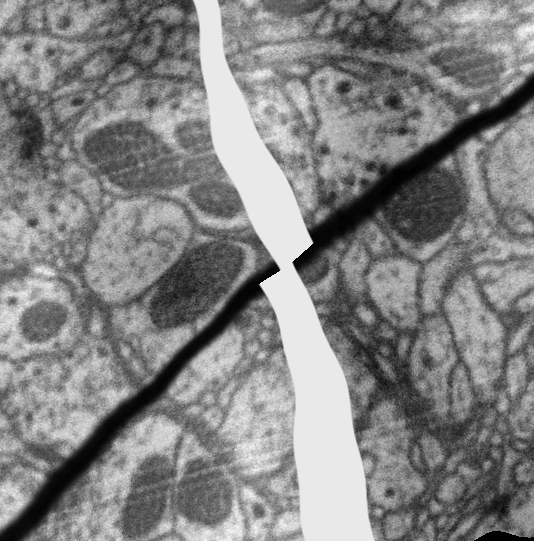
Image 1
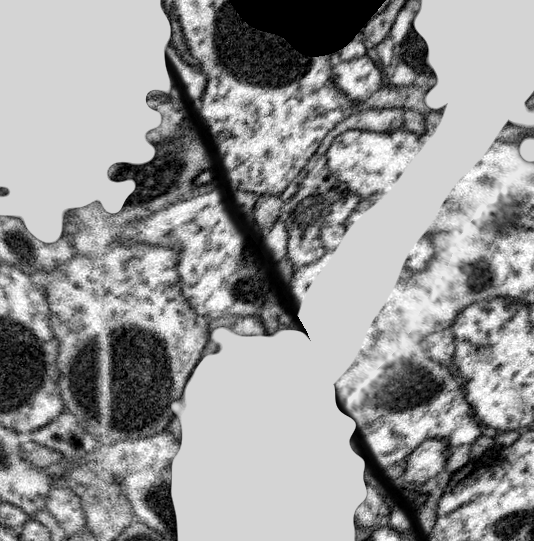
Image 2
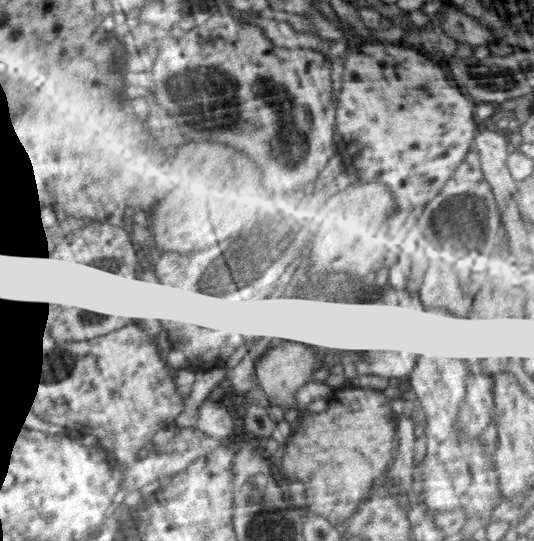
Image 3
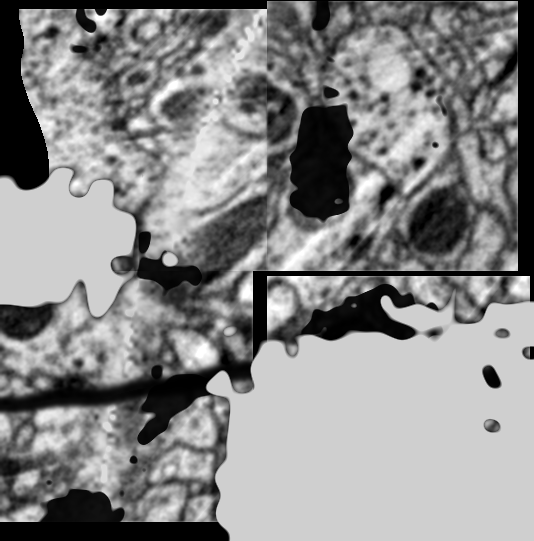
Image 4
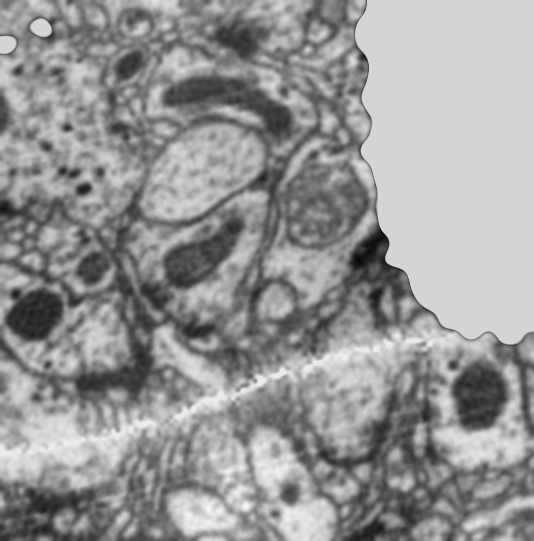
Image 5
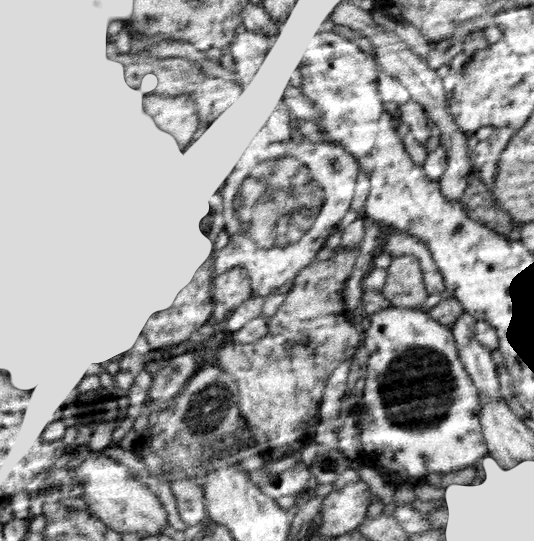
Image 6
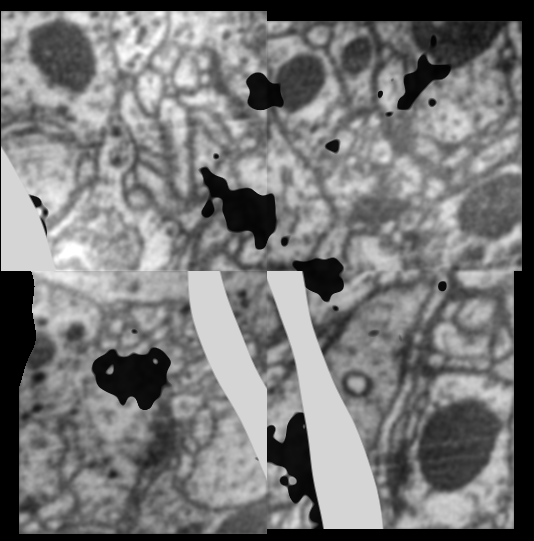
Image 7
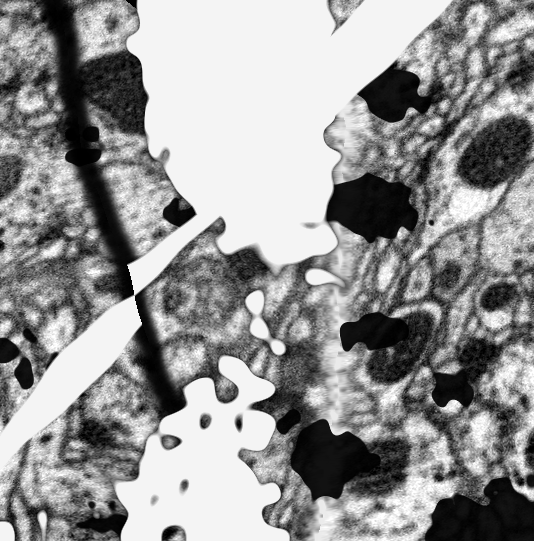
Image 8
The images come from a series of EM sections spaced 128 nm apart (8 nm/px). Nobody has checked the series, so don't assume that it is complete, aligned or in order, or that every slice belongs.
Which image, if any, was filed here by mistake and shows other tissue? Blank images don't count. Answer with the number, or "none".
2

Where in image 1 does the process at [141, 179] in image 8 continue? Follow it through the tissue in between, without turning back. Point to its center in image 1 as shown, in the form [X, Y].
[139, 238]

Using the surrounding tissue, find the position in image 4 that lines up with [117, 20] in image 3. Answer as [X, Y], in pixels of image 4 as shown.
[106, 56]

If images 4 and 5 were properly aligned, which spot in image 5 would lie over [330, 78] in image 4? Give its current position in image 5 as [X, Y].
[335, 87]

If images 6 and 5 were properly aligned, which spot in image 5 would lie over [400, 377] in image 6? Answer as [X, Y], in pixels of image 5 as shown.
[465, 384]

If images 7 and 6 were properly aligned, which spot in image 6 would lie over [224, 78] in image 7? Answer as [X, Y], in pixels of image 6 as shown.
[385, 3]

